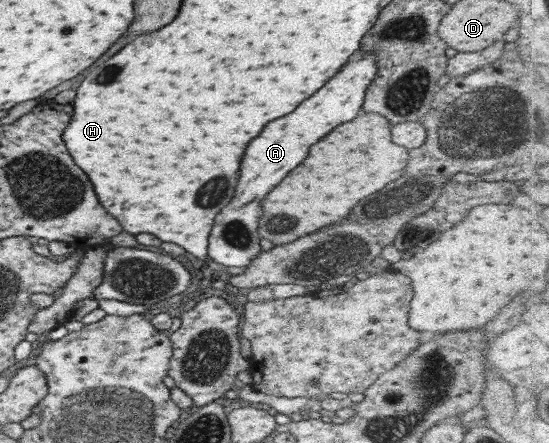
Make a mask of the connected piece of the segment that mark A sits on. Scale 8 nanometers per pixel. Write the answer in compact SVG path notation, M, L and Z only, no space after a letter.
M351 55L349 61L311 97L307 97L293 113L283 115L255 137L241 159L239 165L239 179L235 185L235 195L231 201L215 215L213 225L207 237L206 256L214 268L246 267L262 253L259 247L257 223L261 217L261 199L291 171L295 169L305 157L313 143L317 143L323 135L327 135L335 125L351 121L357 113L361 113L363 98L367 86L377 72L375 55Z

